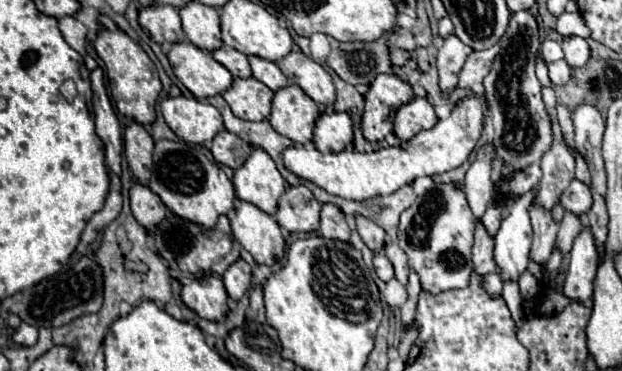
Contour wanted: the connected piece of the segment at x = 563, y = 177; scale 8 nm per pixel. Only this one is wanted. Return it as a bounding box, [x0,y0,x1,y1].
[535,123,575,211]

